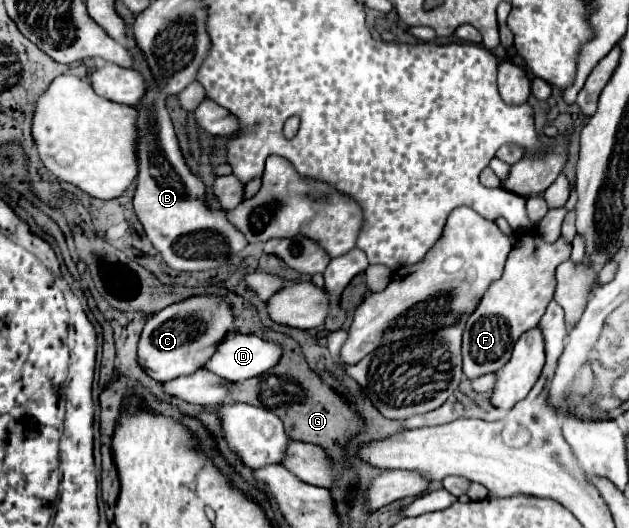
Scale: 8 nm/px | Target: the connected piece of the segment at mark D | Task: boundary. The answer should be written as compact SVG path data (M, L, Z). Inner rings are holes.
M230 333L226 335L222 347L218 347L210 363L206 363L206 369L234 383L270 371L280 359L282 359L280 343L262 339L258 335Z

